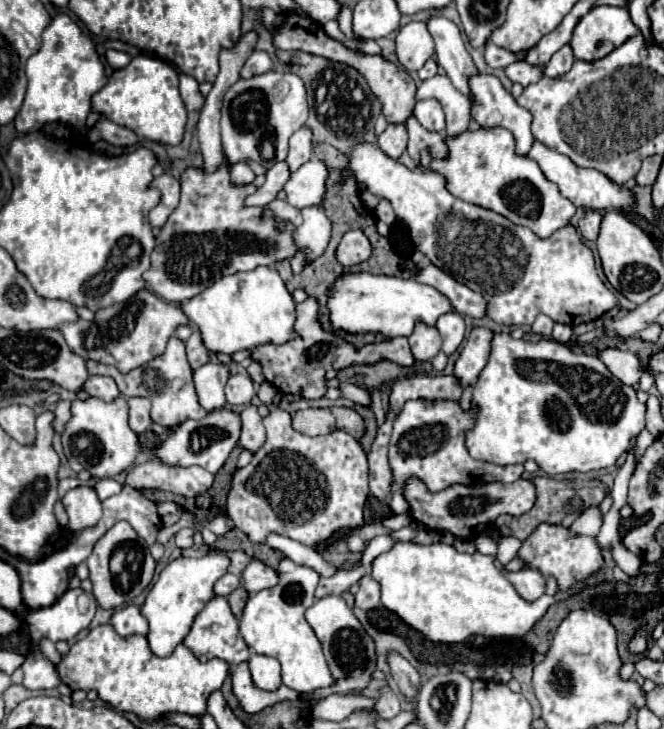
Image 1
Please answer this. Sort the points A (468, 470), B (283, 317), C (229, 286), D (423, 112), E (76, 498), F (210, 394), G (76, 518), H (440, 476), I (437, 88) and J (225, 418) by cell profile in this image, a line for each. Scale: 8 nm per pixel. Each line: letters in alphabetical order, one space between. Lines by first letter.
A H
B C
D
E G
F
I
J

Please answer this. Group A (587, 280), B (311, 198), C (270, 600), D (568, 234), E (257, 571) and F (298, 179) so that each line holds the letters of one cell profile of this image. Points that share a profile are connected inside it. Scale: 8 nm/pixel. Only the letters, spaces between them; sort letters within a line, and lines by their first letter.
A D
B F
C
E

